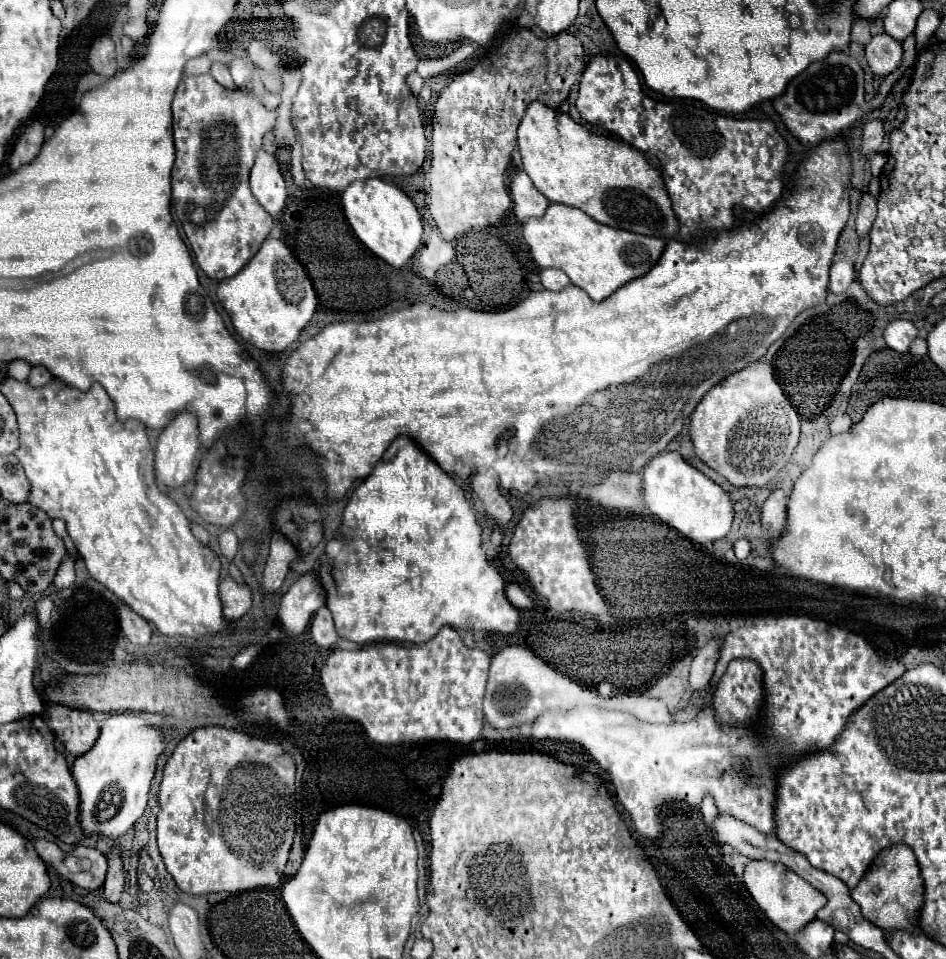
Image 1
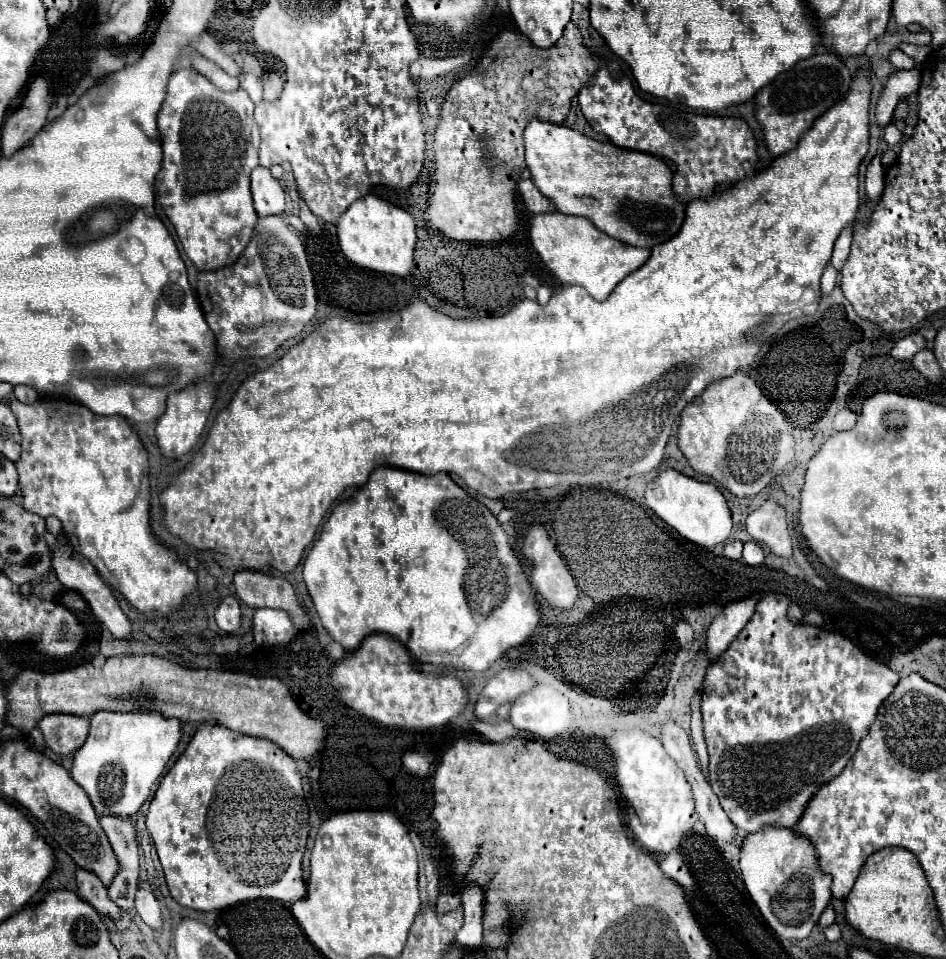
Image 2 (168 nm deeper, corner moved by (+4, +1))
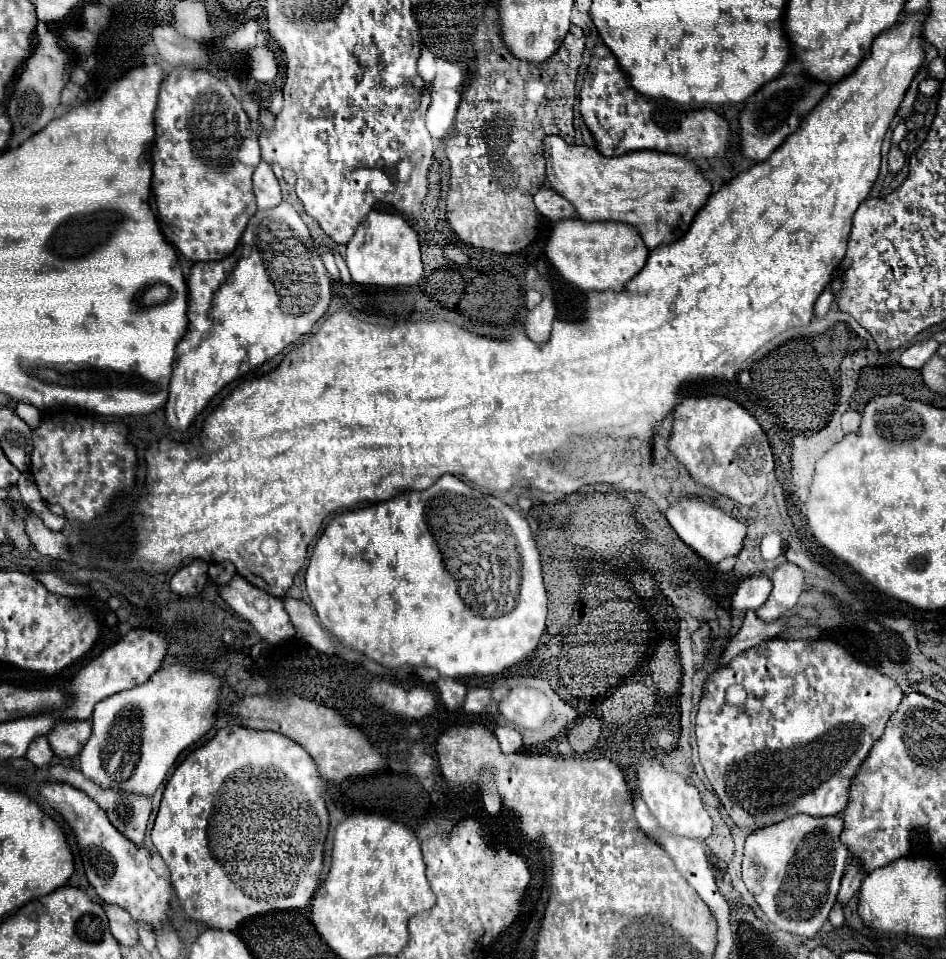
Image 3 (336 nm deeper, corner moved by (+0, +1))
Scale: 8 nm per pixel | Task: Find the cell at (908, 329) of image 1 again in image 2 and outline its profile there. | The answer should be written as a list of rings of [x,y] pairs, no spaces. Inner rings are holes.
[[[908,333],[904,337],[898,337],[894,341],[894,347],[890,351],[890,355],[894,359],[900,359],[900,361],[906,361],[906,359],[912,359],[914,353],[918,353],[922,347],[926,347],[926,341],[920,333]]]

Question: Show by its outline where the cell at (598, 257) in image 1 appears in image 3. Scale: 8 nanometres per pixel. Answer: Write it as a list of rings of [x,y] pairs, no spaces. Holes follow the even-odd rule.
[[[564,219],[554,223],[546,243],[546,255],[560,275],[582,291],[624,289],[626,283],[646,265],[648,249],[632,225],[624,223],[588,223],[580,219]]]

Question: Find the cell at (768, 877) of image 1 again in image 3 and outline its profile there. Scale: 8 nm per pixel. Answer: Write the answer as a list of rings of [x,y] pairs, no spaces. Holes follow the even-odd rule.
[[[840,815],[788,817],[748,835],[742,879],[760,909],[778,929],[814,937],[828,919],[848,865],[848,847],[840,841],[842,829],[844,819]]]

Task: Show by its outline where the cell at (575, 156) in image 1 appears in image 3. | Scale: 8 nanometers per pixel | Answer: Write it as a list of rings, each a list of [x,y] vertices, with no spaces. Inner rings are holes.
[[[546,137],[546,171],[556,193],[566,197],[584,221],[618,221],[636,227],[648,249],[678,241],[694,215],[706,205],[712,185],[700,169],[678,155],[632,151],[622,157],[602,157],[594,147],[568,145],[562,137]]]

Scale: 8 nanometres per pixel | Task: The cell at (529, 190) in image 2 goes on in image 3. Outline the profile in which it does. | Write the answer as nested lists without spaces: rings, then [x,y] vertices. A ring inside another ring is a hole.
[[[542,187],[536,195],[534,195],[534,203],[538,207],[538,211],[550,219],[550,221],[560,221],[560,219],[574,219],[578,213],[574,209],[574,205],[564,199],[562,195],[558,195],[554,189],[546,189]]]

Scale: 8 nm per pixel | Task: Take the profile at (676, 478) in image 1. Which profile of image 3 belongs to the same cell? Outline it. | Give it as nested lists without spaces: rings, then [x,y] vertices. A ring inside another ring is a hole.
[[[682,497],[676,505],[672,505],[666,511],[666,519],[670,521],[670,525],[674,527],[674,531],[678,533],[678,537],[692,547],[706,563],[716,565],[726,557],[734,557],[740,555],[740,551],[744,549],[744,539],[746,539],[746,525],[738,523],[734,517],[728,517],[724,511],[720,511],[718,507],[704,503],[700,499],[690,499],[690,497]]]

